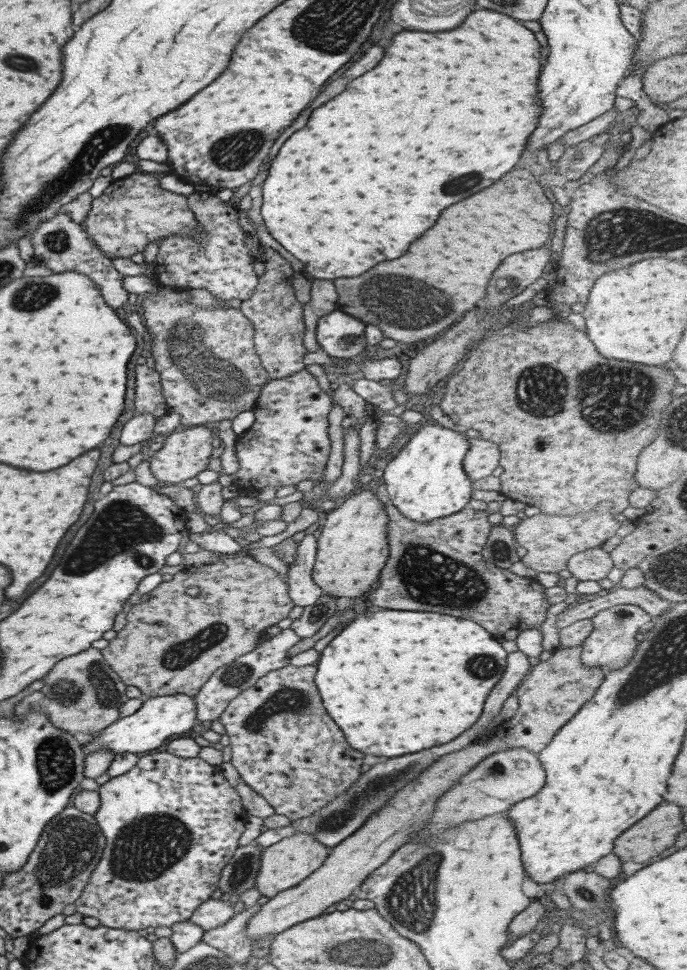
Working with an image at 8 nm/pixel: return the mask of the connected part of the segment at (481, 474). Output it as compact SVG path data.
M467 437L469 449L462 462L463 473L470 481L489 477L498 467L499 449L497 444L477 437Z

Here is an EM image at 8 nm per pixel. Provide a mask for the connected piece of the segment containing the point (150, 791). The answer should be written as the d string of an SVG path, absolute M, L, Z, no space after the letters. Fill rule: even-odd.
M150 752L139 757L139 760L129 768L124 775L111 777L104 784L97 788L100 806L92 815L96 824L101 829L104 836L104 849L100 860L91 871L85 887L80 892L79 897L73 901L75 912L81 916L91 916L96 918L101 926L107 928L123 928L129 931L143 930L144 928L157 928L157 926L173 926L177 922L183 922L195 912L195 909L210 898L211 892L217 889L217 881L222 868L229 862L231 855L235 852L237 839L244 830L248 816L242 808L240 798L236 790L231 787L223 777L218 765L207 764L199 757L181 758L173 756L167 752Z

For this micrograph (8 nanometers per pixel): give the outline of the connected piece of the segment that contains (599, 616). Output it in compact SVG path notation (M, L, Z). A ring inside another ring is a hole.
M633 604L613 605L595 613L591 620L591 631L582 642L580 660L585 668L601 668L605 674L623 668L635 654L638 641L635 634L645 626L651 617Z

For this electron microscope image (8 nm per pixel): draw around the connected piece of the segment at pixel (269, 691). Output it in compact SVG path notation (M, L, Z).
M290 664L269 672L258 678L251 688L234 697L218 717L225 730L224 742L231 749L229 762L240 780L262 796L273 808L274 814L285 816L291 822L325 807L330 800L349 788L351 783L355 783L363 760L363 754L351 750L345 744L341 730L323 710L313 684L313 674L315 666L297 667Z

